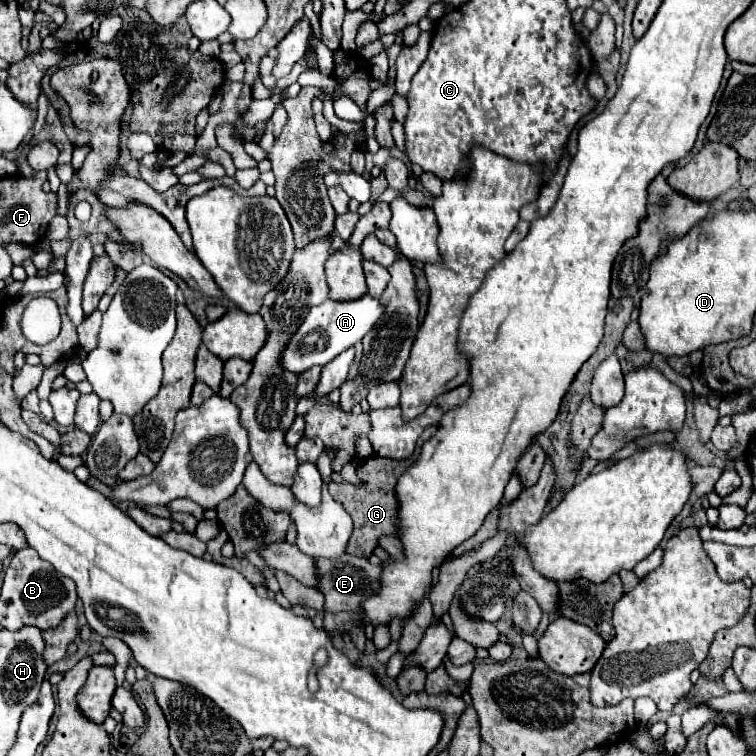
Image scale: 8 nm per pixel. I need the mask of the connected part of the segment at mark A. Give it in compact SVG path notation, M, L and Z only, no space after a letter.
M365 293L353 301L325 299L321 305L317 305L309 311L301 329L289 341L289 345L281 357L283 365L295 373L303 373L303 371L311 369L313 365L321 365L321 367L327 365L341 351L359 343L369 333L369 329L375 325L375 321L383 315L383 311L385 311L385 305L381 303L381 299L371 297L369 293Z

